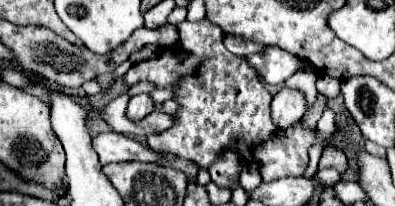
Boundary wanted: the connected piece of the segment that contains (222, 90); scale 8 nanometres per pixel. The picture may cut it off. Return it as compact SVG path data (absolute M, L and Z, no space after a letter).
M202 19L200 23L184 21L178 25L178 31L180 41L176 49L166 49L154 59L132 65L124 75L128 87L138 81L152 81L158 87L176 87L176 101L180 103L180 111L176 113L178 123L164 133L148 135L148 147L194 161L200 169L208 169L218 157L218 151L232 147L240 151L246 161L260 165L262 181L300 177L308 165L308 147L316 141L316 133L304 129L302 123L296 123L296 127L288 127L286 131L278 131L270 123L272 95L246 59L232 55L224 47L224 33L218 25L208 19Z

